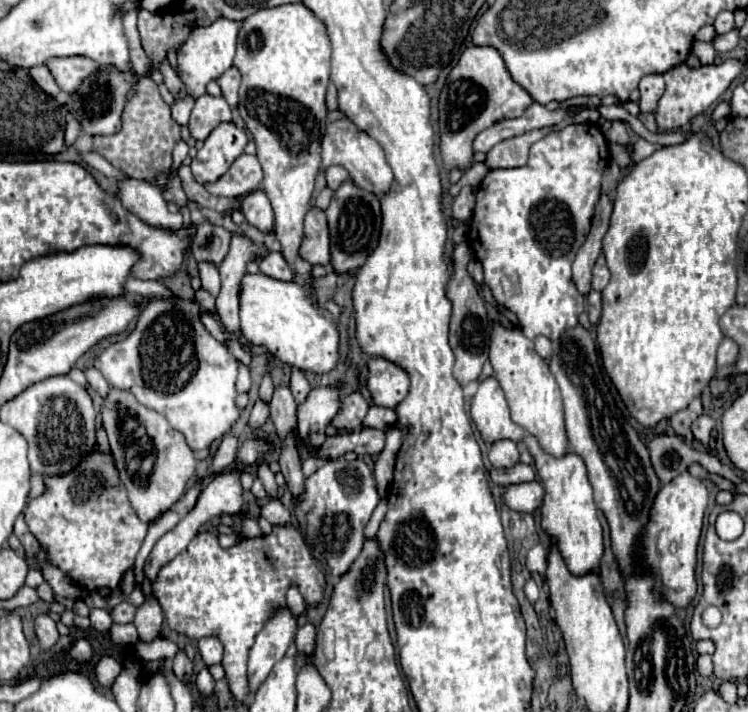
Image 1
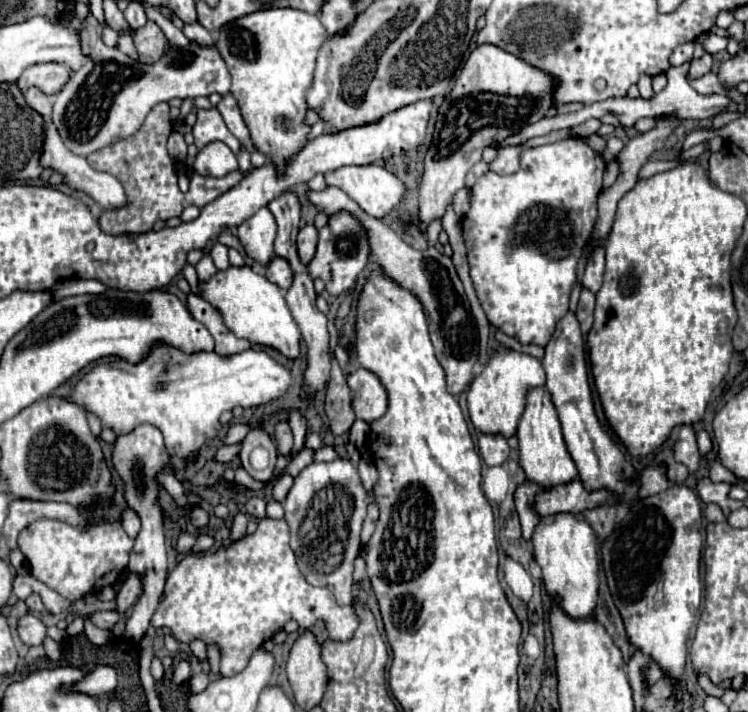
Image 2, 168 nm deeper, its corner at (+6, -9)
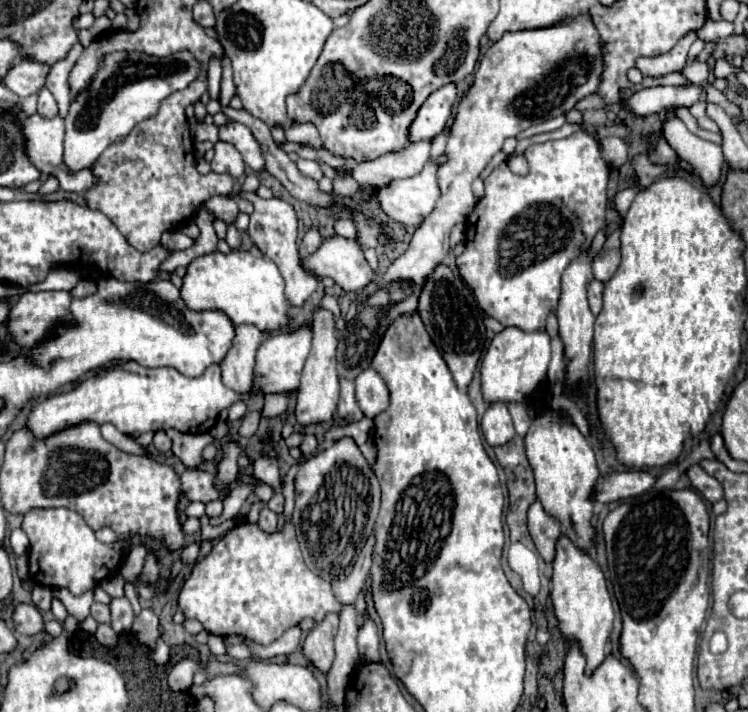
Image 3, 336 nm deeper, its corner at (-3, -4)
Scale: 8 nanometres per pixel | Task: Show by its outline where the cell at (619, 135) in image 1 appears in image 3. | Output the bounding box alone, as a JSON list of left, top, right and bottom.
[600,136,628,168]

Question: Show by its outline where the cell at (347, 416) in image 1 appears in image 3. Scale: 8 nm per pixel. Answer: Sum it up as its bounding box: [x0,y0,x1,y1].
[338,380,364,422]

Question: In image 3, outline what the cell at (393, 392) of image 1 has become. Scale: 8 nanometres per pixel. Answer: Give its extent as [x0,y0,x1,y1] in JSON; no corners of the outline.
[354,368,390,418]

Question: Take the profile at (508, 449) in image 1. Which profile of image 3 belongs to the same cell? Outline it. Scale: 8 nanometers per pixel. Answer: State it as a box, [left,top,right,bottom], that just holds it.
[480,404,516,446]

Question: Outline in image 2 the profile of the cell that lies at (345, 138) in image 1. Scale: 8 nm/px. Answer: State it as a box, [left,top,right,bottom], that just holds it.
[325,165,407,219]

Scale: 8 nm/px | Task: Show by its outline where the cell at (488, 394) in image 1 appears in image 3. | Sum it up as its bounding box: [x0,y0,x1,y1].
[482,328,550,404]

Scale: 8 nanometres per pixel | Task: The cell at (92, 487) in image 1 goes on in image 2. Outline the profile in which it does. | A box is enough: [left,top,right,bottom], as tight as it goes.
[17,519,133,601]

